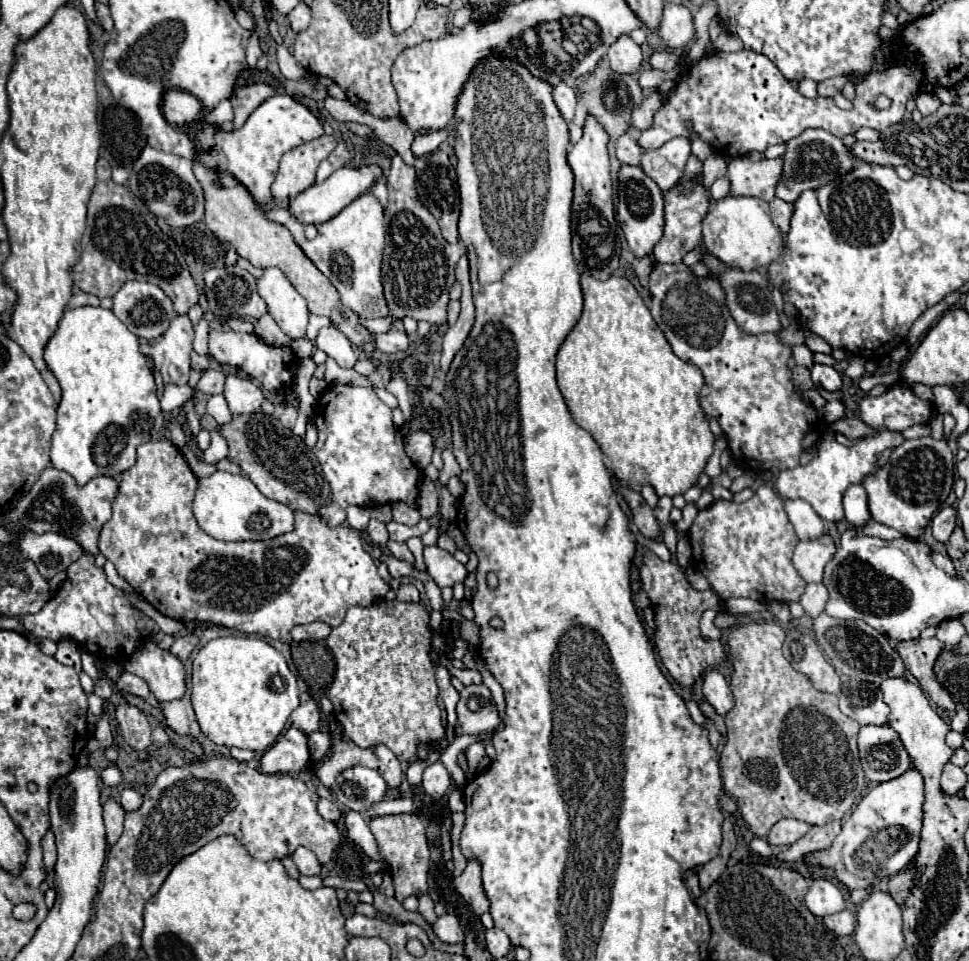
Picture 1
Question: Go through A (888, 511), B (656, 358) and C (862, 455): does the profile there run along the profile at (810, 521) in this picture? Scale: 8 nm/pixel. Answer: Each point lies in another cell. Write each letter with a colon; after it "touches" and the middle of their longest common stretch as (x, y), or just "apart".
A: apart
B: apart
C: touches (810, 507)

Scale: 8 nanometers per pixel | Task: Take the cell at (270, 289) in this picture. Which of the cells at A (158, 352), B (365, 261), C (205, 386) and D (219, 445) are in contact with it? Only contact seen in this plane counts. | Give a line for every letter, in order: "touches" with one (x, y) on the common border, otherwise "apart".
A: apart
B: apart
C: apart
D: apart

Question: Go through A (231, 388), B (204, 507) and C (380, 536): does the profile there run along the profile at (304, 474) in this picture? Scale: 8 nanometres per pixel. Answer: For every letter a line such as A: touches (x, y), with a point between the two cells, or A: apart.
A: touches (246, 413)
B: touches (264, 494)
C: apart

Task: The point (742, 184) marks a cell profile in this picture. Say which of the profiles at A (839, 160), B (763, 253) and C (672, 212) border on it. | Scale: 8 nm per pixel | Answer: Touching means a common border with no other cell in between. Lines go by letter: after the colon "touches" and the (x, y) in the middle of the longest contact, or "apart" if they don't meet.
A: touches (778, 176)
B: touches (750, 195)
C: apart

